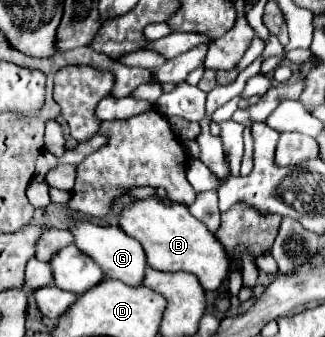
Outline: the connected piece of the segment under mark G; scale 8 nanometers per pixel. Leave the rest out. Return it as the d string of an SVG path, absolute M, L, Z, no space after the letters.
M89 221L75 223L71 227L71 233L75 235L75 245L83 253L93 257L95 263L99 263L99 267L105 271L107 277L119 279L119 281L123 281L127 285L133 285L133 287L143 285L143 275L145 275L145 269L147 269L147 259L145 259L145 251L143 251L139 241L129 237L119 227L101 227L101 225L93 225Z

